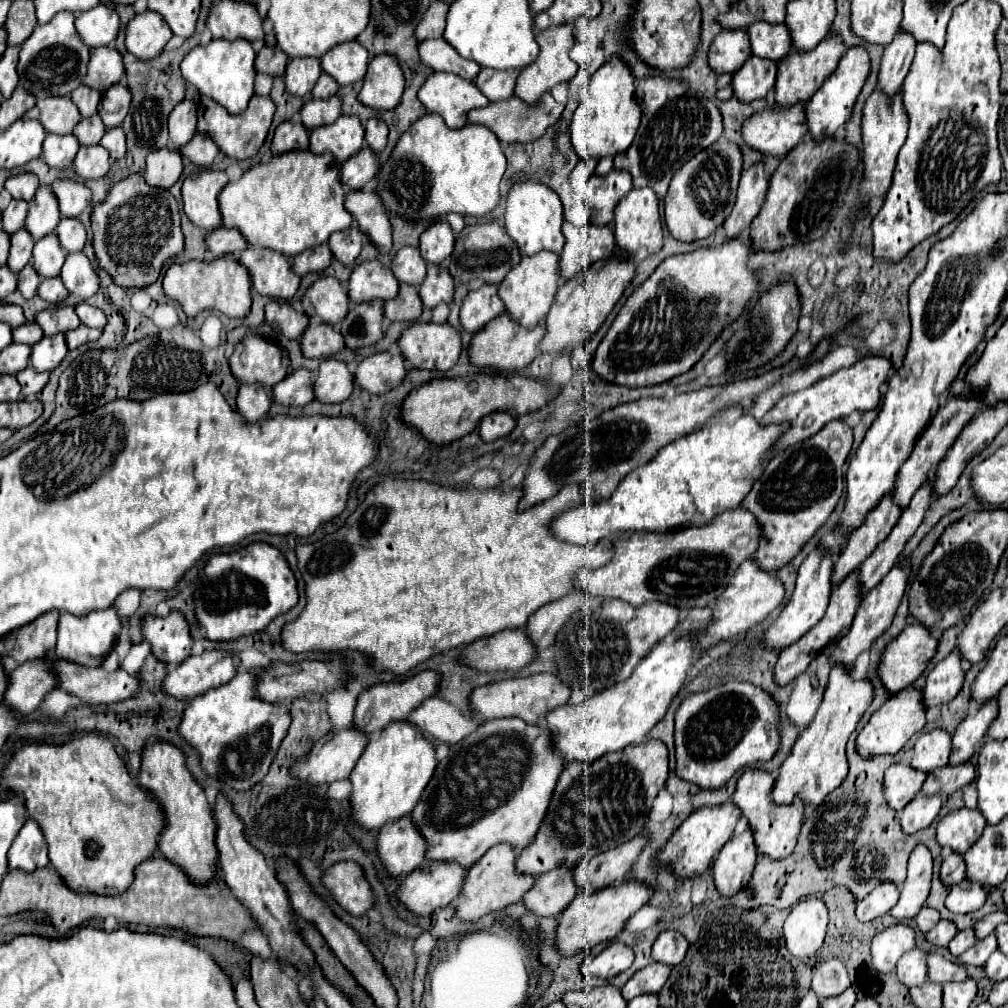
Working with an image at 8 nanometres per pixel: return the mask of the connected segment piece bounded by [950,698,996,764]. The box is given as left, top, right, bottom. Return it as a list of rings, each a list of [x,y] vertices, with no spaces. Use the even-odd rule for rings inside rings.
[[[996,698],[984,702],[978,714],[966,716],[960,722],[960,726],[952,736],[950,764],[962,764],[972,758],[976,744],[984,742],[988,728],[992,726],[992,720],[996,720]]]

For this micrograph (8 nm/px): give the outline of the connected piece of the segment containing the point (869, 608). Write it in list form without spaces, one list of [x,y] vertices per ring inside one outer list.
[[[906,556],[902,564],[896,564],[896,566],[892,568],[892,572],[888,572],[888,576],[884,576],[884,580],[882,580],[876,588],[872,588],[872,592],[868,592],[868,596],[862,598],[862,604],[860,604],[860,608],[858,608],[858,612],[856,612],[854,622],[852,622],[852,628],[850,628],[848,634],[844,634],[844,636],[840,638],[840,650],[836,650],[836,652],[832,654],[832,658],[830,658],[832,662],[842,662],[842,664],[846,664],[846,666],[848,666],[848,664],[852,666],[854,660],[856,660],[856,656],[858,656],[860,652],[868,650],[868,648],[872,646],[872,642],[888,630],[888,626],[892,624],[892,618],[894,618],[894,614],[896,614],[896,608],[898,608],[900,602],[902,602],[902,596],[904,596],[904,590],[906,590],[910,572],[912,572],[912,564],[910,564],[910,556]]]

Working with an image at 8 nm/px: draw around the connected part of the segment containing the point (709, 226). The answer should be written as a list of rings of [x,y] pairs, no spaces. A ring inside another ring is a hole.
[[[720,140],[704,148],[704,152],[688,160],[680,168],[680,172],[676,172],[676,176],[672,178],[668,194],[664,198],[664,216],[670,234],[676,240],[692,242],[702,240],[710,232],[714,232],[716,226],[720,226],[734,208],[740,172],[742,172],[742,152],[736,144],[726,140]]]

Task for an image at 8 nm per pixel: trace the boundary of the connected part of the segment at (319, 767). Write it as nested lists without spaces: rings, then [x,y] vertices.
[[[352,726],[344,730],[330,732],[328,736],[320,738],[310,754],[306,758],[298,758],[292,766],[292,774],[310,782],[310,784],[330,784],[334,780],[348,778],[352,768],[356,766],[356,760],[360,758],[360,752],[364,752],[364,744],[368,744],[368,736],[360,736],[360,732],[352,732]]]

